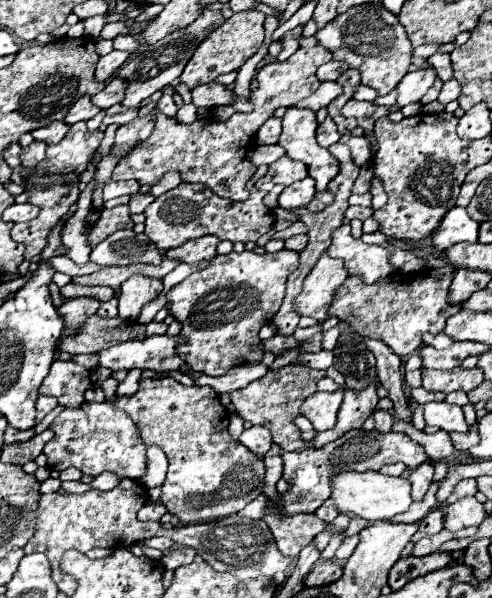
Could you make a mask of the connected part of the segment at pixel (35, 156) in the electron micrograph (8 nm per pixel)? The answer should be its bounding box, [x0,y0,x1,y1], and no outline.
[21,141,45,167]

